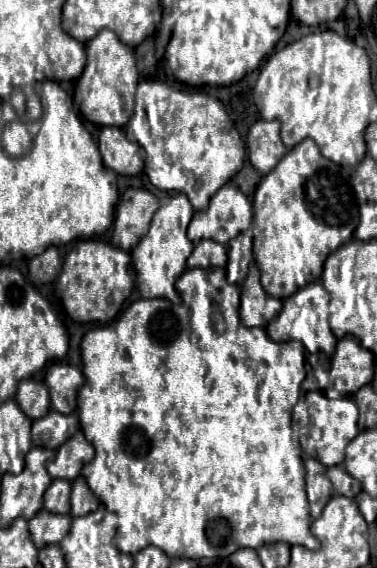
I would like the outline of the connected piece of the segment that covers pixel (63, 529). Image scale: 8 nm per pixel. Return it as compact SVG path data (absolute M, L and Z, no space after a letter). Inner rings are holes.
M40 509L28 521L28 529L34 545L40 549L48 543L60 543L60 539L68 533L70 523L72 523L70 515L56 515L56 513L48 513L46 509Z

